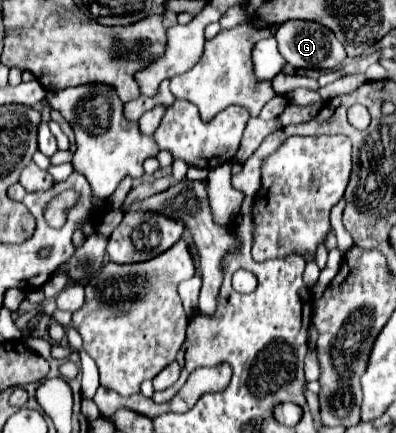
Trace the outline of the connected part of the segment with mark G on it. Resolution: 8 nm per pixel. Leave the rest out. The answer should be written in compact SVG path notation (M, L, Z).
M288 20L278 26L276 32L278 50L284 56L288 64L294 68L316 68L316 70L336 70L346 58L344 46L336 40L334 32L330 32L326 26L318 22L306 22L306 20Z

